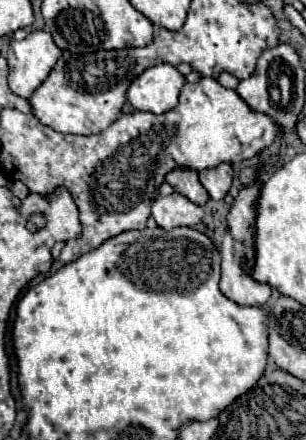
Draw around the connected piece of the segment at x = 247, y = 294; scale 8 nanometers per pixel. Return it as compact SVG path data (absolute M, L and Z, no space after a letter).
M255 184L253 188L243 188L235 200L235 204L229 210L227 216L227 234L223 238L223 244L219 248L221 254L221 282L219 290L239 306L265 306L267 300L271 298L271 288L267 284L259 284L251 278L251 268L253 268L253 222L255 222L255 196L259 194L259 186Z

